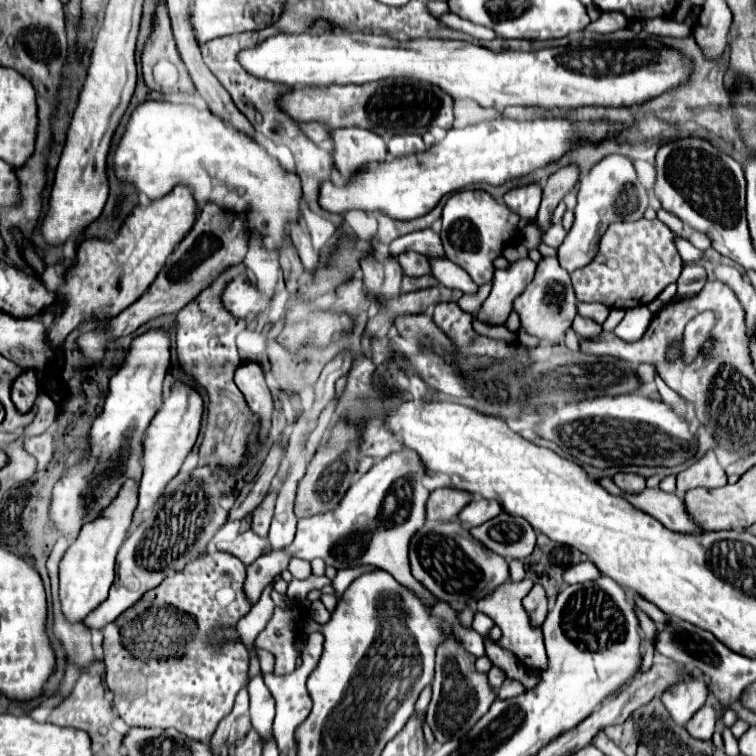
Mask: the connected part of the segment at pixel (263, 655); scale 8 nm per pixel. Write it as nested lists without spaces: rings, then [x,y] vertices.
[[[252,650],[252,652],[260,660],[260,670],[262,672],[272,672],[272,668],[274,668],[274,656],[270,652],[266,652],[266,650]]]

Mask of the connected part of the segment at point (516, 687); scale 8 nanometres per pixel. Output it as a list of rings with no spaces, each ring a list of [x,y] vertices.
[[[506,678],[504,684],[497,691],[498,698],[501,700],[506,700],[508,698],[516,697],[525,692],[524,687],[518,680],[511,680]]]

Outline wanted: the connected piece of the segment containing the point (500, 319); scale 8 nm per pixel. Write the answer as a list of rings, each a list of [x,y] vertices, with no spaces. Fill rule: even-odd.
[[[520,258],[510,262],[508,268],[494,272],[494,286],[482,308],[478,310],[478,320],[488,324],[504,324],[512,312],[512,302],[520,292],[532,282],[536,262],[530,258]]]

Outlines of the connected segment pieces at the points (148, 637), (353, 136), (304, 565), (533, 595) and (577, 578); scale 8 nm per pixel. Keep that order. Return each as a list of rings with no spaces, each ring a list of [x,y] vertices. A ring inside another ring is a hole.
[[[216,550],[212,554],[206,554],[204,558],[188,562],[184,570],[178,570],[176,574],[168,576],[160,586],[148,590],[148,594],[144,594],[140,602],[126,610],[128,614],[122,614],[124,618],[120,618],[120,622],[112,622],[104,628],[106,686],[114,694],[114,708],[128,726],[172,726],[196,742],[210,742],[218,722],[232,712],[236,694],[248,682],[250,656],[246,646],[236,642],[228,642],[220,650],[208,648],[206,634],[216,626],[236,626],[236,622],[244,614],[248,614],[252,602],[248,602],[248,596],[244,594],[244,580],[246,566],[236,556]]]
[[[338,128],[330,130],[330,136],[334,140],[334,166],[342,174],[342,178],[350,178],[356,174],[356,170],[368,162],[380,162],[386,160],[386,144],[384,140],[364,128]]]
[[[292,560],[290,562],[290,568],[288,568],[290,572],[292,572],[292,576],[294,578],[298,578],[298,580],[304,580],[304,578],[308,578],[312,572],[310,572],[310,564],[306,562],[306,560]]]
[[[534,584],[528,596],[524,598],[524,608],[528,610],[534,626],[540,626],[548,614],[548,598],[544,594],[544,588],[540,584]]]
[[[586,560],[586,562],[580,562],[580,564],[576,564],[576,566],[572,566],[572,568],[566,570],[564,572],[564,582],[566,584],[578,584],[578,582],[596,580],[598,576],[602,576],[602,574],[596,568],[596,564],[590,562],[590,560]]]

